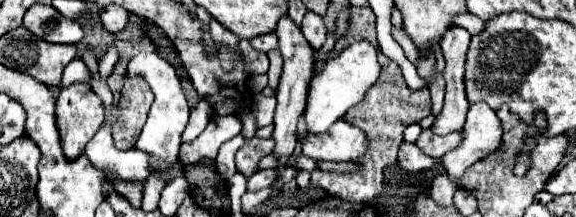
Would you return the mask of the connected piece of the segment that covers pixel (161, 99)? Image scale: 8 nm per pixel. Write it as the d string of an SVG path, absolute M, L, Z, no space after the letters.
M139 52L135 58L129 60L127 70L125 70L125 78L133 78L133 76L143 76L143 80L151 86L153 94L155 94L155 102L151 104L149 110L149 118L135 142L135 148L149 154L151 164L163 166L163 164L175 164L179 160L179 148L181 148L181 134L185 130L185 124L189 120L189 104L187 98L183 94L181 82L175 74L175 68L163 60L157 52Z

